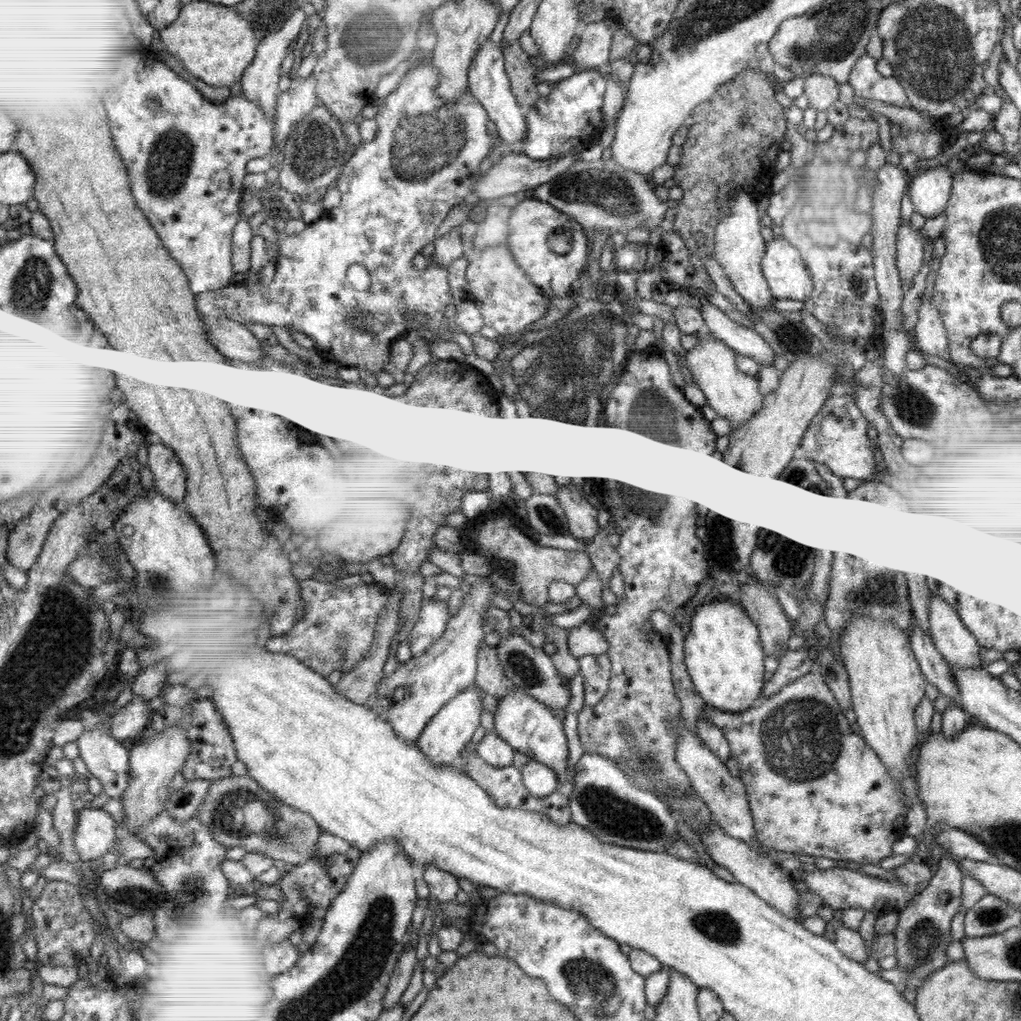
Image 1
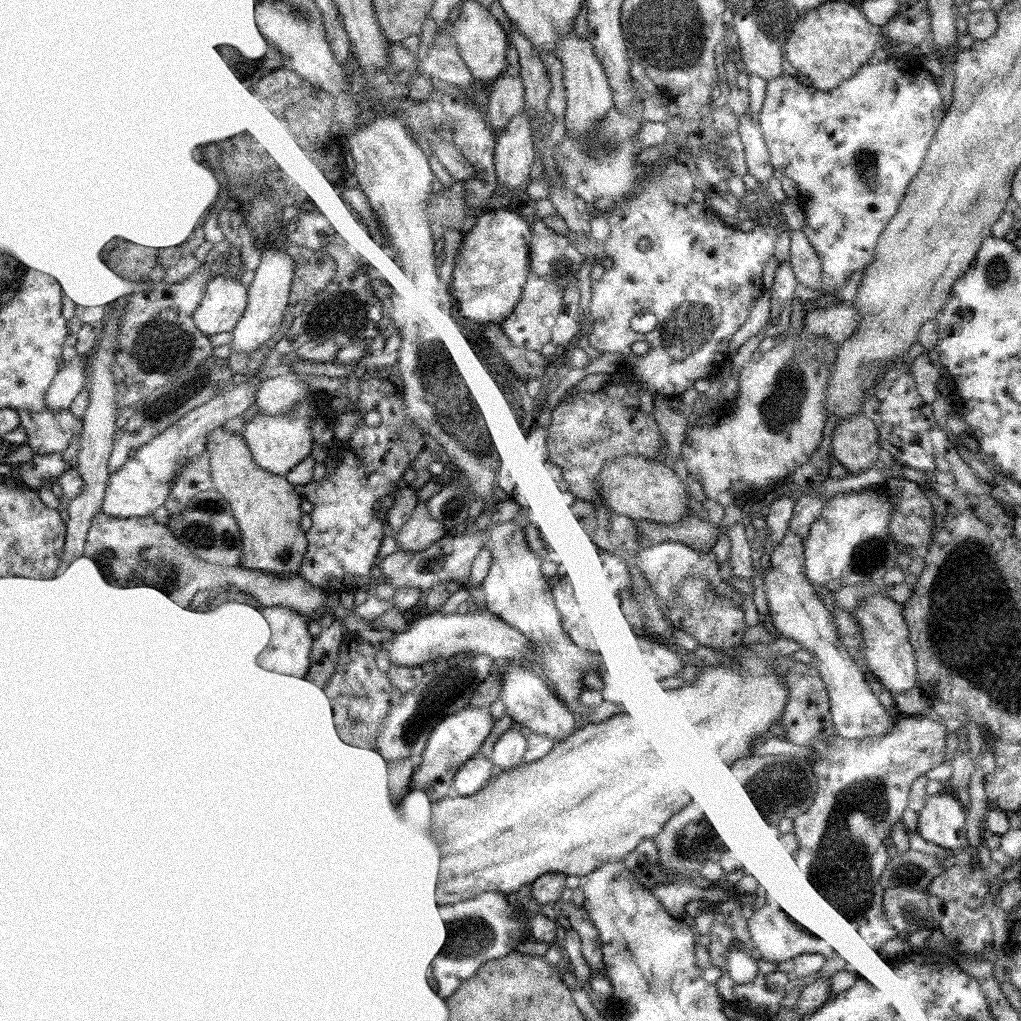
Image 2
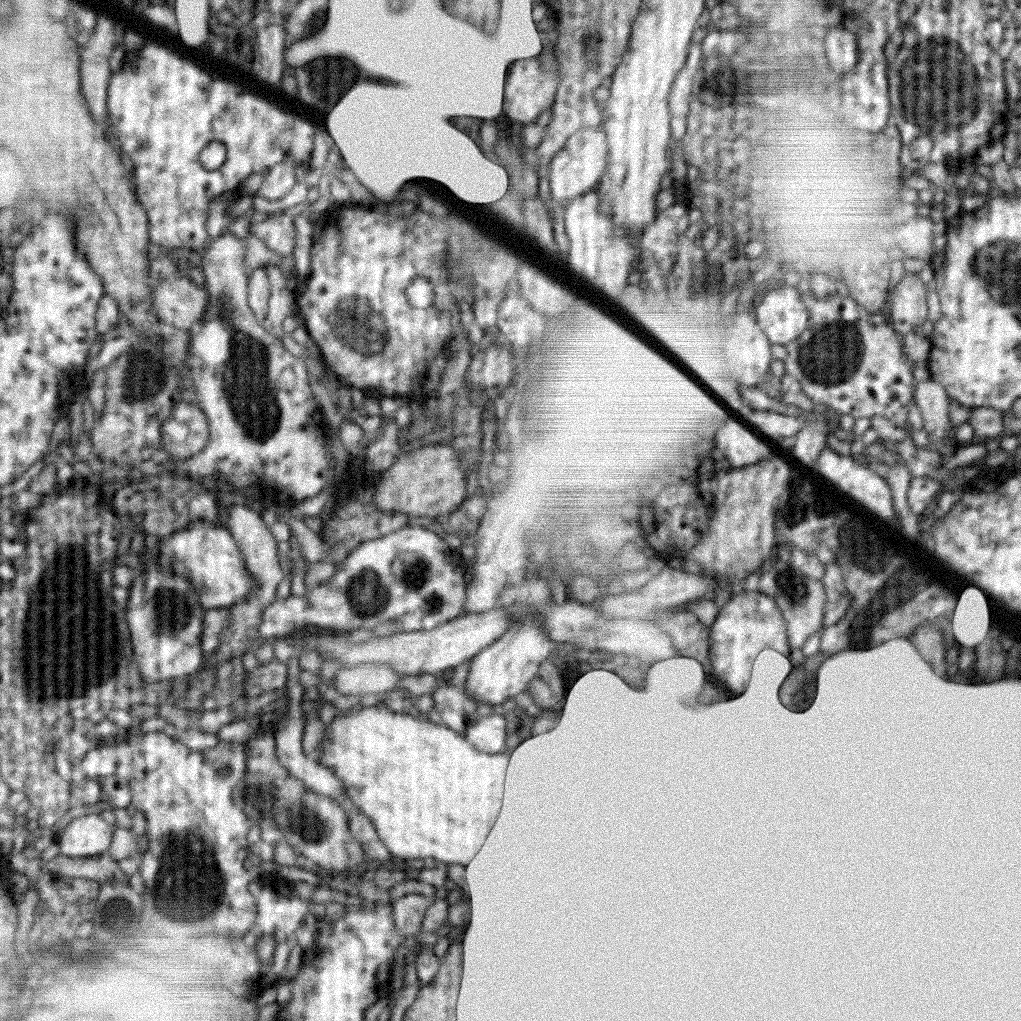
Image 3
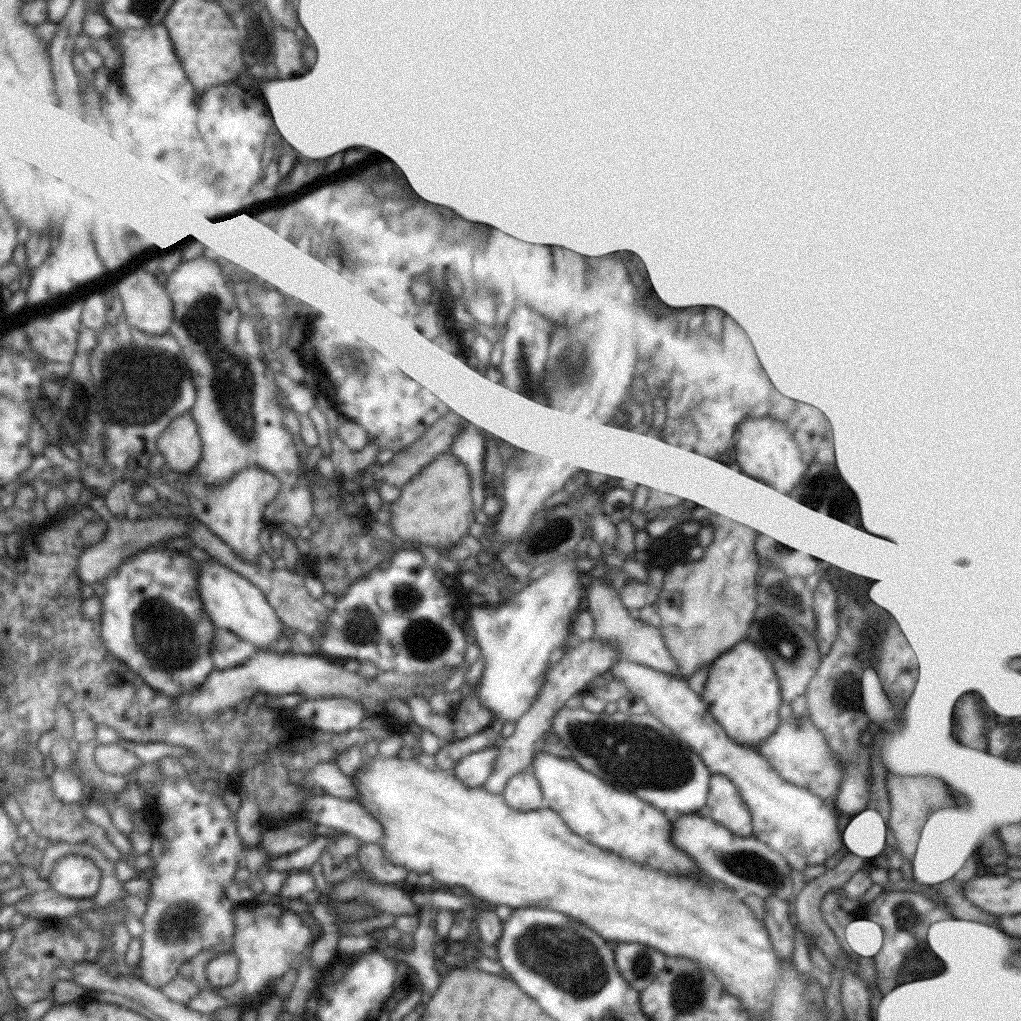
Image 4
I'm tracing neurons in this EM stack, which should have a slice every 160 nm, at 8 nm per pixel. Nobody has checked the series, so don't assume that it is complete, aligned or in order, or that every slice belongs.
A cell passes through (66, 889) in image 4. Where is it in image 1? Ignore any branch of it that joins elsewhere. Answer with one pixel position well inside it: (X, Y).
(96, 835)

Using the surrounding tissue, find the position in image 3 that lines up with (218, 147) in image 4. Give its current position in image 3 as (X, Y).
(227, 134)

